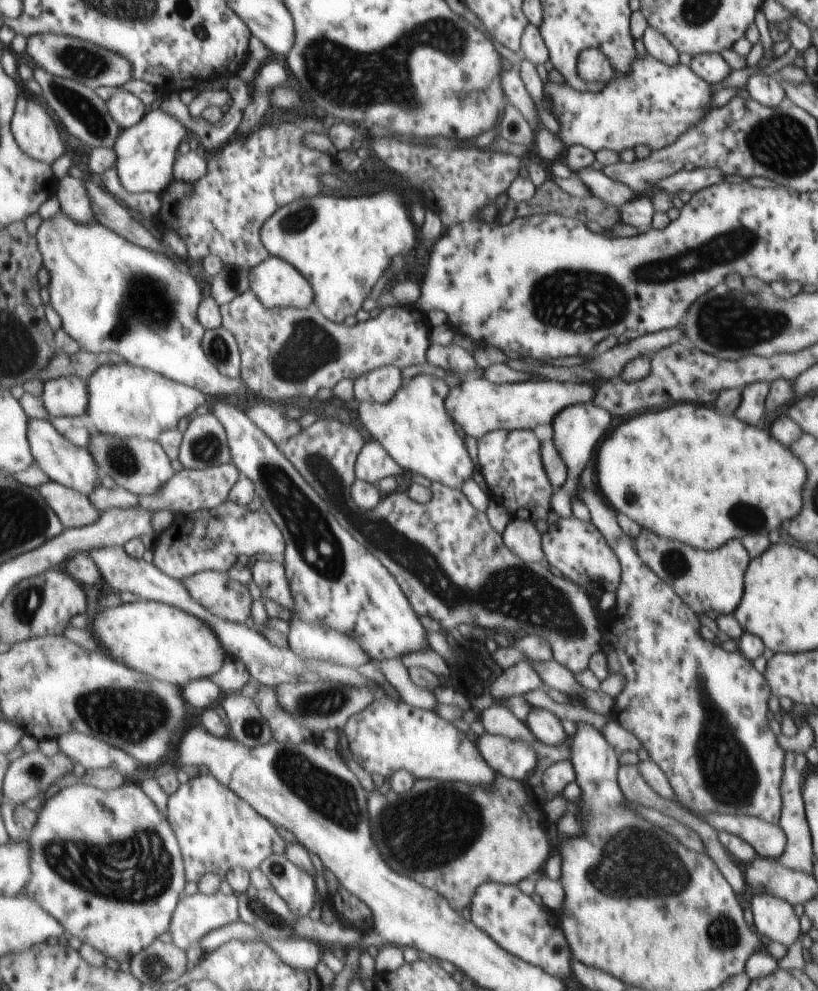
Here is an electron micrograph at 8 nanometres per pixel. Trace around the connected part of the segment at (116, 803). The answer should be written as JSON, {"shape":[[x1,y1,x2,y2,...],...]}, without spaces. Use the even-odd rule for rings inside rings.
{"shape":[[77,782,75,785,53,791,41,803,41,807,39,808,39,822,33,826,31,834,27,834,27,838,29,839,29,844,32,846,32,850,31,878,29,878,27,886,25,886,26,895,32,898,33,902,39,904,43,910,47,910,49,914,55,916,61,922,61,926,65,926,65,930,69,936,75,936,83,944,91,945,105,957,114,958,119,963,127,962,127,960,130,961,137,954,147,949,148,946,151,946,157,938,167,936,180,898,183,894,195,888,193,887,193,883,189,882,188,873,185,870,186,864,183,862,183,854,181,854,181,845,179,840,177,840,176,831,173,830,172,822,169,822,169,817,167,815,165,816,159,810,159,806,145,794,145,790,141,790,141,785,123,784,123,786,115,789,101,789,85,782],[115,874,121,874,123,884,127,882,125,878,129,878,131,874,133,876,139,874,139,880,127,882,127,888,129,890,137,890,139,896,135,896,135,892,133,894,121,892,121,882,117,882,117,876]]}

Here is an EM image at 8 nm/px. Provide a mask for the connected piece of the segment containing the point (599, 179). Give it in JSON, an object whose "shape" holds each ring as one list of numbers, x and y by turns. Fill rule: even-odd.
{"shape":[[589,166,571,170,571,175,577,176,583,182,583,186,591,192,591,197,601,199,606,205,621,206,635,197,622,182,613,181]]}

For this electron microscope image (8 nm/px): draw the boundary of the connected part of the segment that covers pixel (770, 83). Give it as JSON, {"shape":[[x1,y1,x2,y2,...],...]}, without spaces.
{"shape":[[753,74,747,78,745,90,751,100,766,107,778,107,785,103,784,87,772,75]]}

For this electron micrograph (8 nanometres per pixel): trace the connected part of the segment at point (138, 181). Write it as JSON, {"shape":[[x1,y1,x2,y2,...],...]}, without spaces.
{"shape":[[159,107,147,112,143,120,135,126,122,130,114,149,117,151,116,170,125,192,156,192,159,195,161,192,165,193,173,182,173,168,179,154,179,146,189,134,187,126,177,116,159,110]]}

